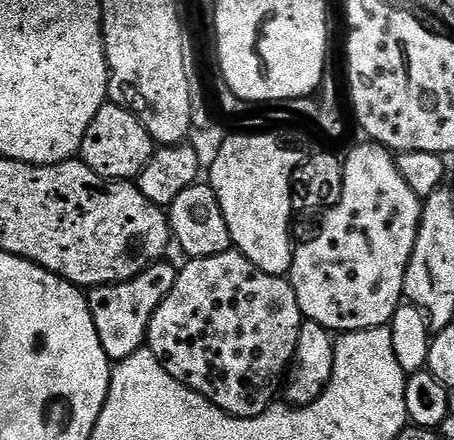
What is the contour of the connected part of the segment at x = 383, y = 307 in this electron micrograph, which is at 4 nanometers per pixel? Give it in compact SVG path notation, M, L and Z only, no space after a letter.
M362 141L352 149L343 159L343 184L341 185L341 201L335 207L326 208L323 224L319 227L315 239L311 239L308 243L303 243L294 248L295 256L291 262L291 270L289 272L289 282L293 293L297 293L297 305L301 305L301 313L304 320L311 320L321 325L330 333L342 333L344 331L364 331L365 329L373 329L374 327L386 327L390 324L391 318L395 315L395 310L401 306L403 299L403 286L405 285L405 269L409 257L413 253L413 241L417 241L417 229L421 221L421 213L423 212L423 200L417 197L417 193L413 193L413 189L409 189L409 185L405 182L405 177L401 177L401 173L395 164L396 156L388 151L379 143L370 141Z

